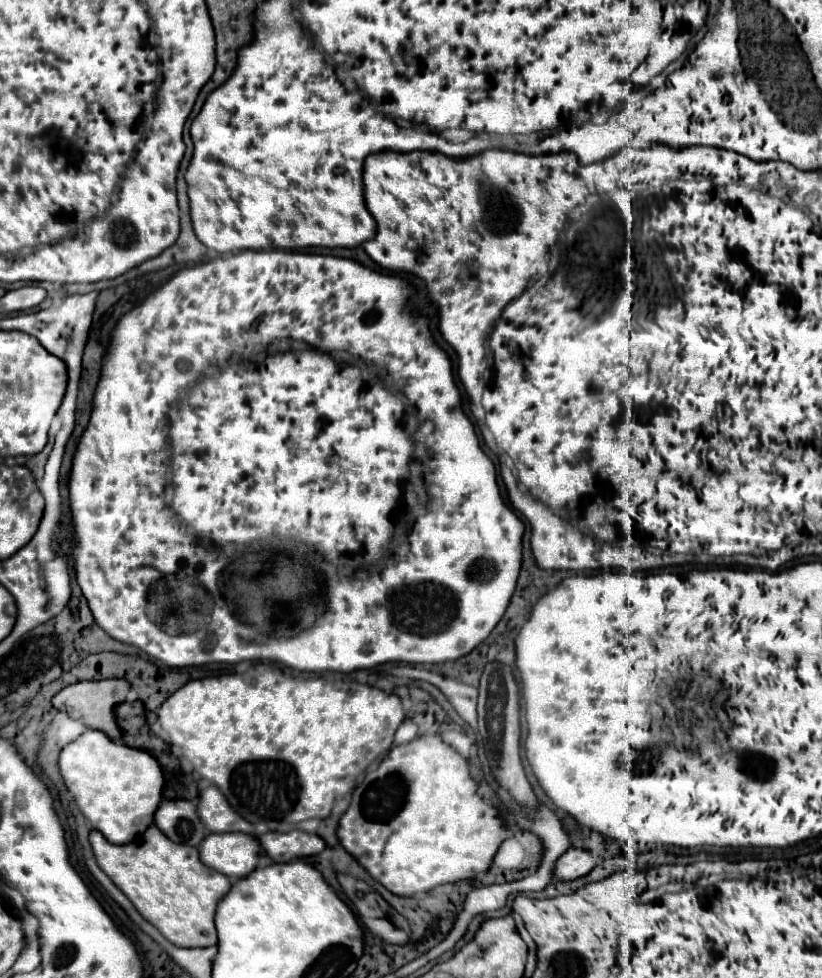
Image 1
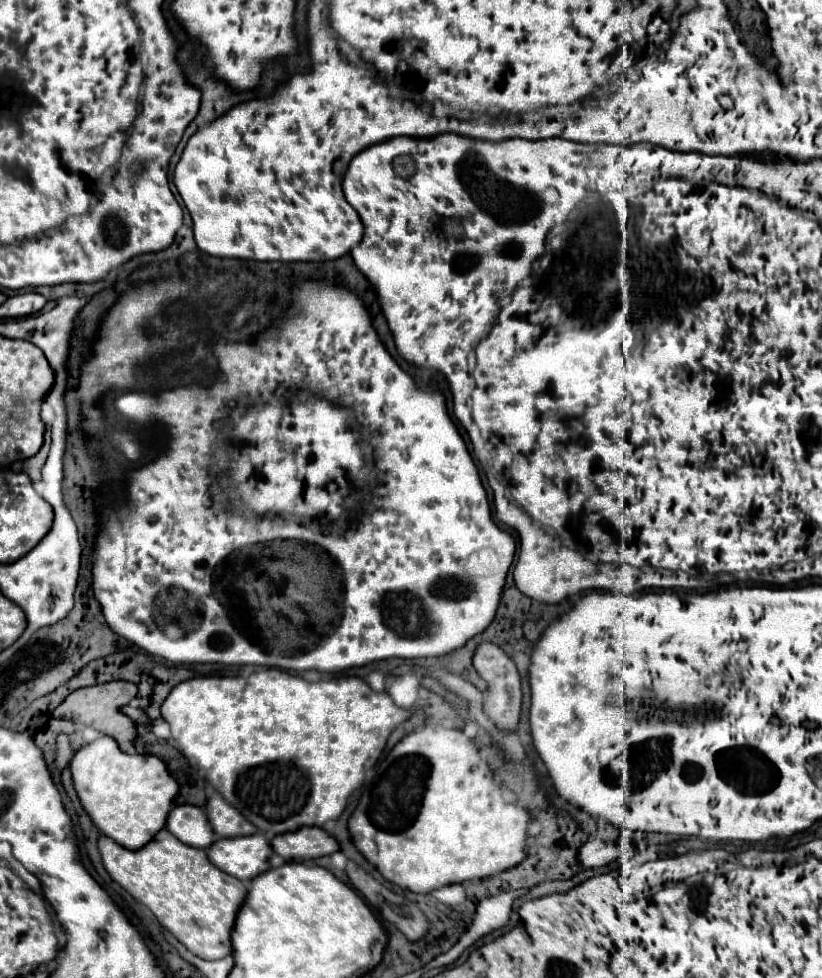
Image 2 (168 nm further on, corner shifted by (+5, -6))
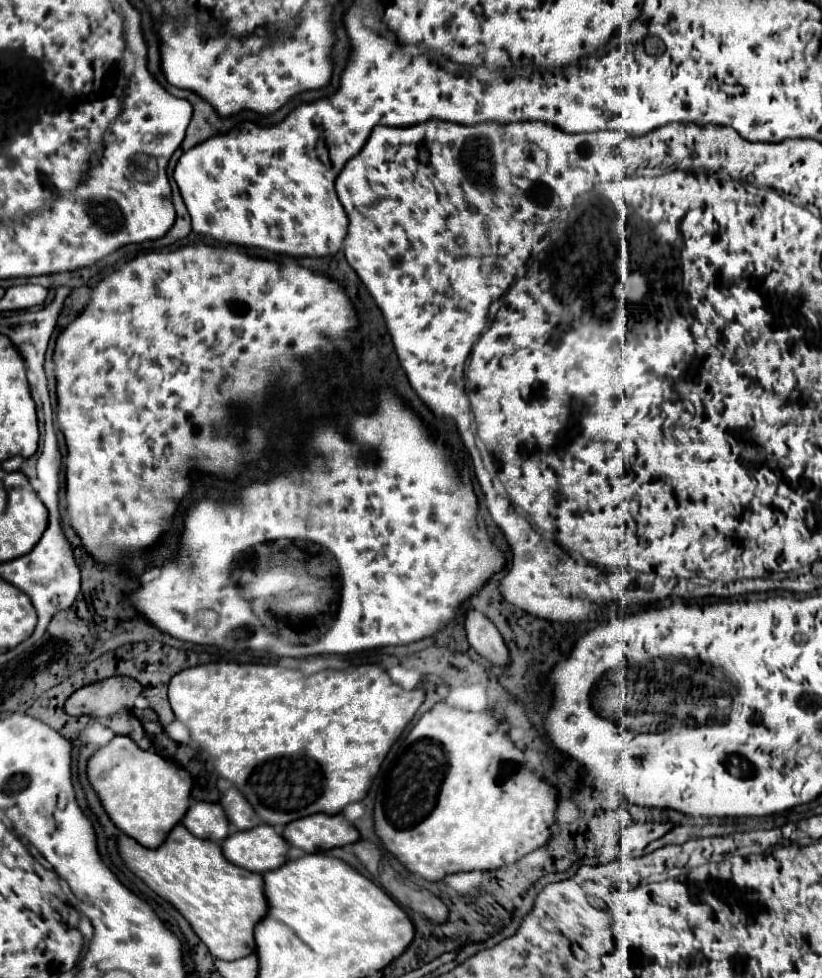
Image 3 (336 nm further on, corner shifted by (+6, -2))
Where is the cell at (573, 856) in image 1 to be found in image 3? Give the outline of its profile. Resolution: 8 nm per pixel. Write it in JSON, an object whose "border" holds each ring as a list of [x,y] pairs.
{"border":[[[632,823],[620,833],[620,849],[624,853],[642,851],[648,843],[660,839],[670,829],[670,823]]]}

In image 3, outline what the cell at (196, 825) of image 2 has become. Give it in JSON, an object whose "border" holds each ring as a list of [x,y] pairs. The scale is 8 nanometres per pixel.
{"border":[[[198,801],[188,807],[180,821],[192,835],[208,841],[224,841],[228,837],[228,819],[218,803]]]}

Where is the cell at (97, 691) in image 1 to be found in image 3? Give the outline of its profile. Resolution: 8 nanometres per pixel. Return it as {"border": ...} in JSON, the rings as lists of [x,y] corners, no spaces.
{"border":[[[108,677],[108,679],[100,681],[100,683],[92,683],[88,687],[80,687],[78,691],[74,691],[74,695],[66,699],[64,711],[68,715],[76,715],[76,717],[88,715],[92,719],[98,719],[100,723],[104,723],[112,731],[132,737],[140,749],[150,749],[150,739],[144,735],[144,729],[142,729],[140,721],[132,717],[134,699],[140,695],[140,691],[142,691],[142,687],[140,687],[140,683],[136,683],[136,679]]]}

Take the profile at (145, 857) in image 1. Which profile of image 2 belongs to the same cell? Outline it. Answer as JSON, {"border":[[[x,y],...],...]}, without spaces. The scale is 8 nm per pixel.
{"border":[[[161,829],[143,849],[129,851],[109,837],[99,839],[99,851],[109,875],[137,901],[147,905],[193,955],[215,961],[233,953],[231,933],[235,917],[247,897],[243,881],[217,869],[205,849],[189,847]]]}

